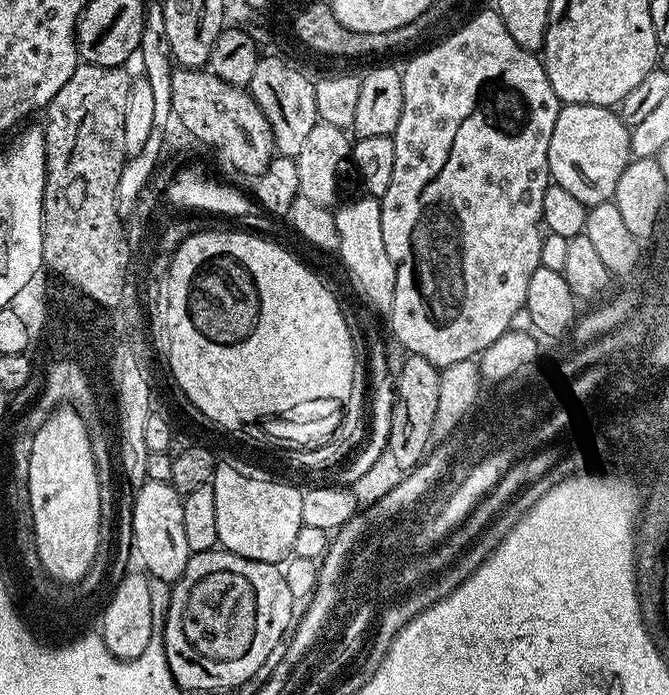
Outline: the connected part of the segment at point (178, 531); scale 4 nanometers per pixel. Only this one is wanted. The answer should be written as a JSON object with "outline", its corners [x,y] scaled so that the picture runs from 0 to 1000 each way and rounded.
{"outline":[[[218,691],[205,701],[197,728],[197,771],[211,816],[232,835],[259,840],[278,820],[286,794],[274,765],[272,719],[251,694]]]}

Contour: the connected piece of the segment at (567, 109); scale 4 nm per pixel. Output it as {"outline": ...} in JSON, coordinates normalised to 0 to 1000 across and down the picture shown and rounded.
{"outline":[[[846,150],[839,154],[834,176],[828,176],[828,193],[822,193],[819,252],[824,263],[840,268],[840,273],[858,279],[858,285],[871,294],[907,294],[919,283],[924,262],[946,229],[940,180],[913,154],[901,155],[892,150]]]}

